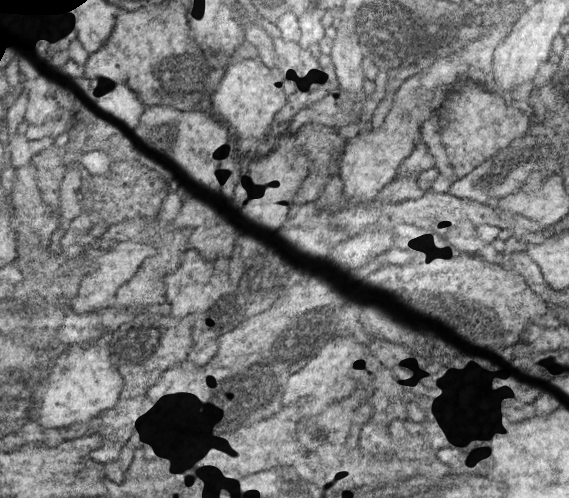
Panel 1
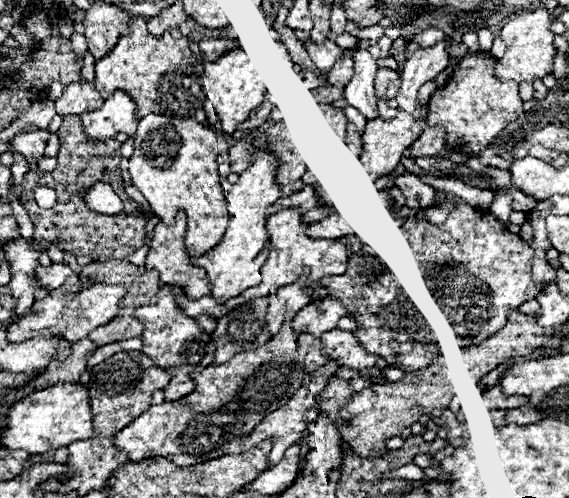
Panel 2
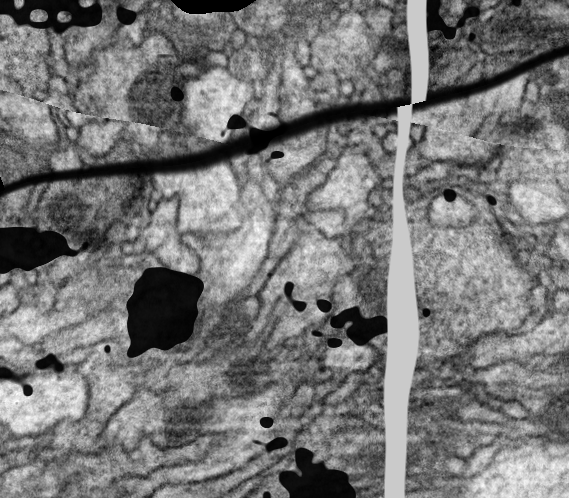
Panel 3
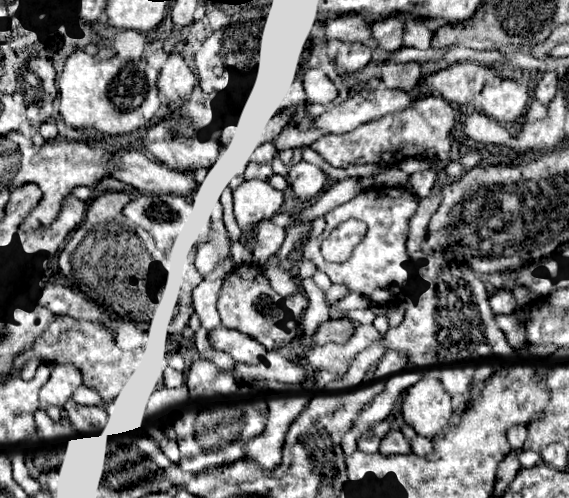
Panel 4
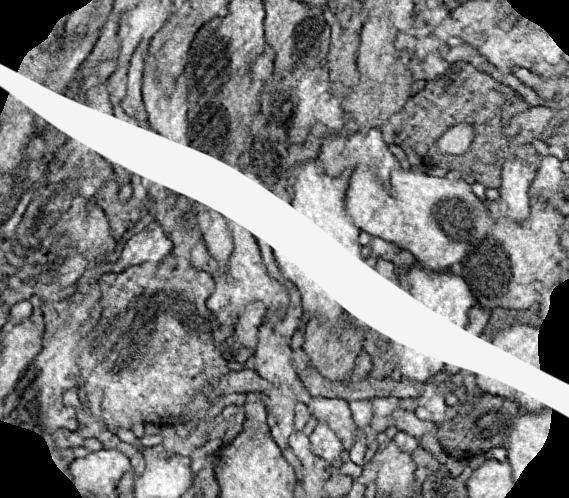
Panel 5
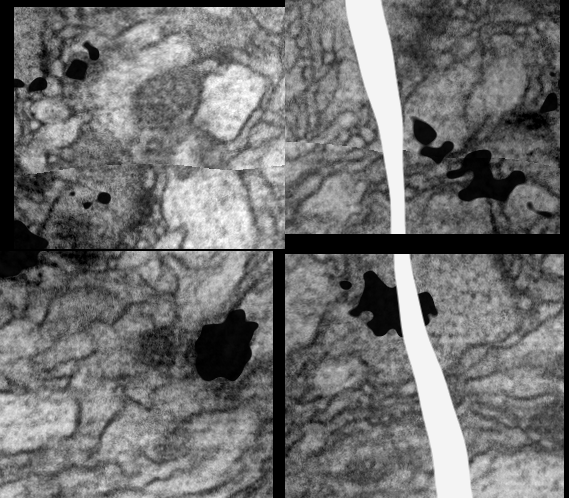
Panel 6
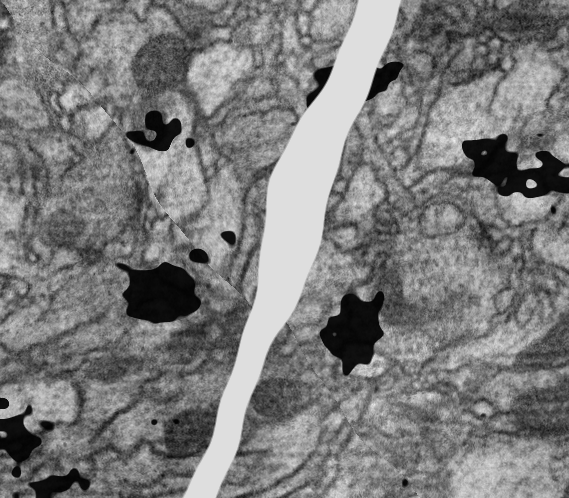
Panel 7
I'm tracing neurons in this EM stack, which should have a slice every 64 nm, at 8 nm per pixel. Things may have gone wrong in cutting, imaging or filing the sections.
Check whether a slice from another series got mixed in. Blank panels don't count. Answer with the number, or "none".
4

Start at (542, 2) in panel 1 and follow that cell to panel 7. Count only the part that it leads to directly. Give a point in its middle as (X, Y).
(526, 90)

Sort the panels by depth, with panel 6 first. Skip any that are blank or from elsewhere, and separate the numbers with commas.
6, 3, 7, 5, 2, 1

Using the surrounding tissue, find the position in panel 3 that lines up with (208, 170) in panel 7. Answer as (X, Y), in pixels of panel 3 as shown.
(238, 167)

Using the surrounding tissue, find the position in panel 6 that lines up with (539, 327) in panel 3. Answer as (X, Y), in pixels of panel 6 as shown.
(524, 339)

